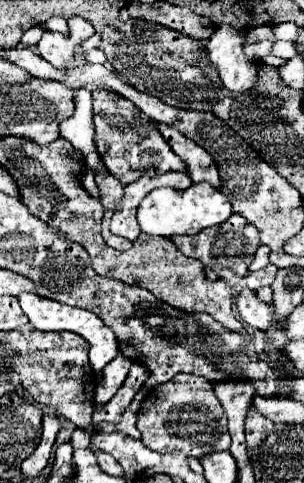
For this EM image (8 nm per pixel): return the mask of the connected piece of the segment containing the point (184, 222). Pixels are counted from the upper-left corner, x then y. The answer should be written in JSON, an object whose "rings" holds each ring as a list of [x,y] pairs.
{"rings":[[[194,183],[184,191],[176,189],[154,189],[148,197],[142,199],[138,207],[138,225],[146,235],[196,235],[206,227],[224,223],[232,215],[232,205],[226,195],[214,189],[208,183]]]}

